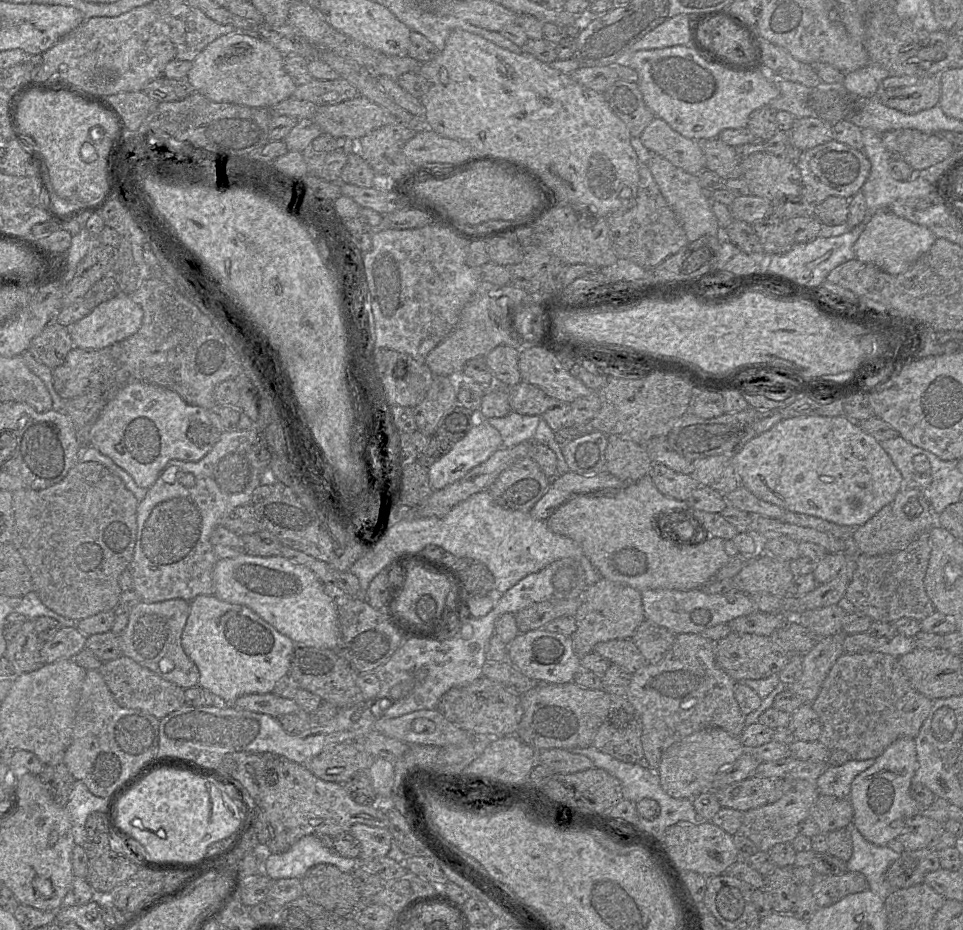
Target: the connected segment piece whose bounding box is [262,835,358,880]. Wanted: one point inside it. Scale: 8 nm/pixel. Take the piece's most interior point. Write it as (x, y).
(308, 851)

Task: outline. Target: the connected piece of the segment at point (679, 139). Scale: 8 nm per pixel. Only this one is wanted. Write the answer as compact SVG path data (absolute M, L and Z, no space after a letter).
M655 117L639 137L642 144L677 168L697 175L706 169L701 142L688 139Z

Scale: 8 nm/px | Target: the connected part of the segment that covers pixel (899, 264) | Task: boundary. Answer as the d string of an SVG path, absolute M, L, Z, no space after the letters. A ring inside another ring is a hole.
M889 210L877 211L868 221L853 246L855 259L897 275L911 267L934 244L937 237L923 225L899 217Z

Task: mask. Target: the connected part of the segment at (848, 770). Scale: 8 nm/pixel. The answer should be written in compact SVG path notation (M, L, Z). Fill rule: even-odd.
M850 759L839 766L828 766L815 781L819 795L831 795L837 798L849 798L854 778L872 766L875 759Z

